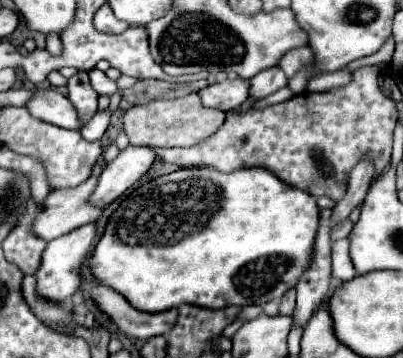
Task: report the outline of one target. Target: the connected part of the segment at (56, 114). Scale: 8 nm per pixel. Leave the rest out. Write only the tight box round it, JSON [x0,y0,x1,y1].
[27,89,79,129]

